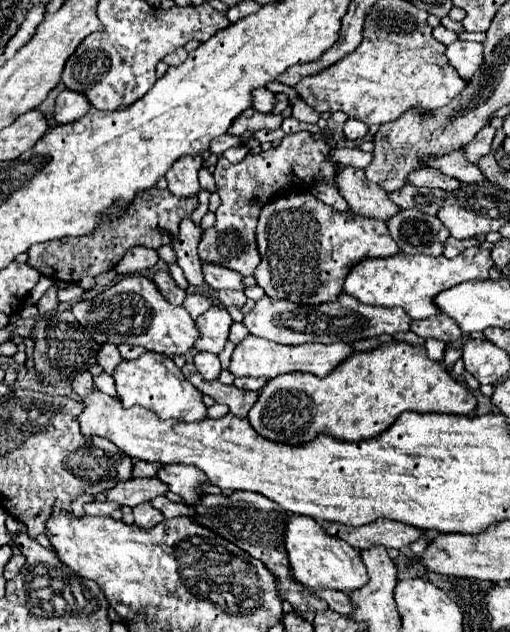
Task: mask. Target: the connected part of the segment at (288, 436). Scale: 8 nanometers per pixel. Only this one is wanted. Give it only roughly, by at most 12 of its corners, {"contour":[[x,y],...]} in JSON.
{"contour":[[424,347],[356,351],[328,377],[270,379],[256,433],[356,443],[404,411],[470,415]]}

